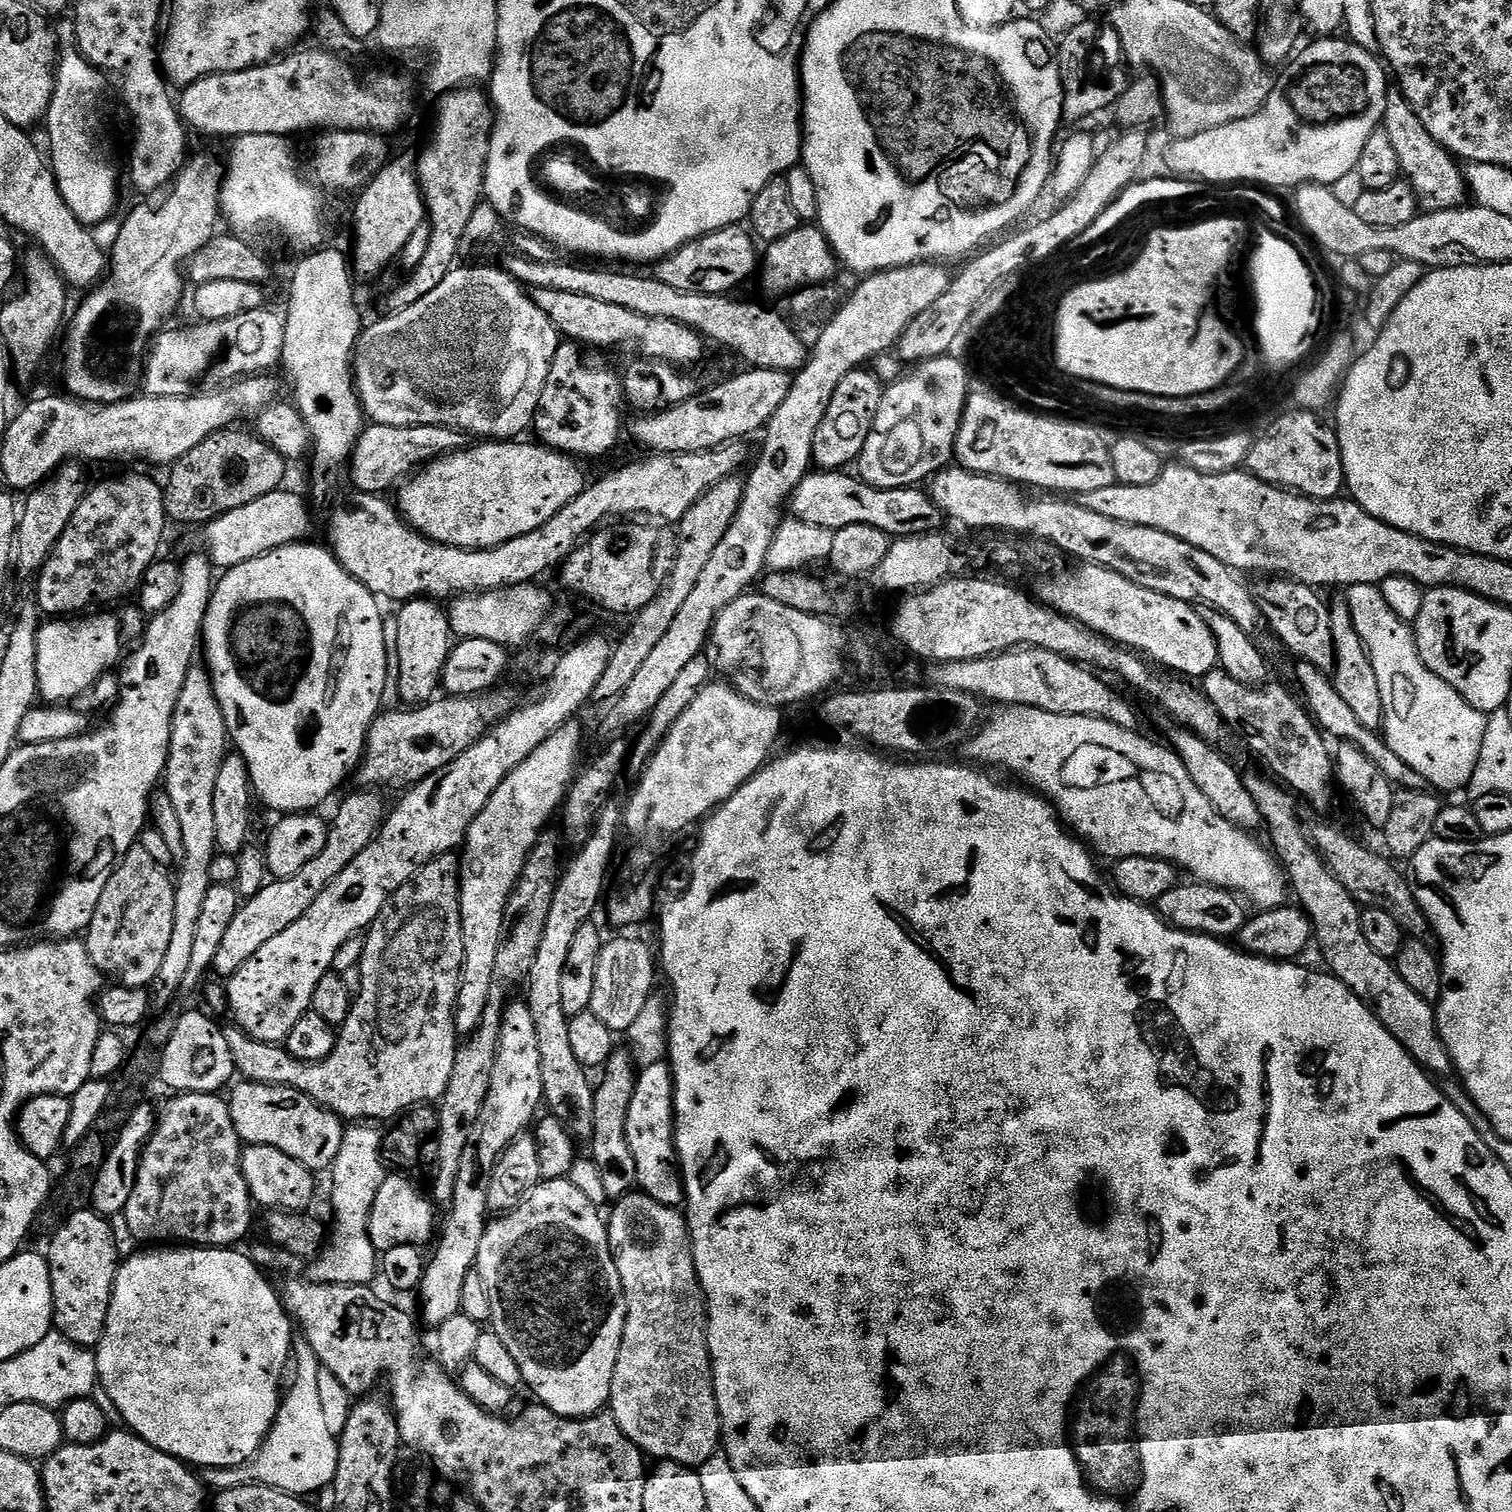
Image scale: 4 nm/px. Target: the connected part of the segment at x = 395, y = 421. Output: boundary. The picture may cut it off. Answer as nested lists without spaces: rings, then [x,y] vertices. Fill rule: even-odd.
[[[461,266],[453,267],[450,274],[446,274],[446,278],[442,278],[442,283],[431,292],[426,294],[426,298],[422,298],[422,302],[414,302],[414,306],[410,306],[406,310],[395,314],[385,315],[385,320],[380,320],[377,324],[372,324],[363,329],[360,334],[360,339],[356,341],[356,350],[354,353],[354,363],[352,366],[352,374],[354,377],[354,383],[356,385],[356,394],[360,398],[360,407],[363,408],[365,417],[373,424],[381,424],[382,426],[440,426],[442,428],[456,428],[457,431],[465,434],[471,434],[480,436],[476,438],[483,438],[488,442],[508,442],[513,438],[520,438],[524,431],[529,431],[532,428],[532,417],[535,416],[538,410],[538,398],[542,394],[542,390],[546,386],[546,374],[550,374],[550,366],[552,365],[552,359],[554,354],[558,350],[558,346],[562,343],[562,337],[557,332],[556,327],[546,318],[542,310],[538,310],[538,306],[532,301],[529,293],[525,291],[522,285],[517,281],[513,280],[508,275],[507,271],[500,270],[498,272],[494,268],[460,268]]]

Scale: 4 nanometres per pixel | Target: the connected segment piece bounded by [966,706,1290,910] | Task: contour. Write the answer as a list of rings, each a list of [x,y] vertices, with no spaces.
[[[1004,706],[990,720],[991,716],[967,741],[971,759],[977,765],[993,764],[1021,776],[1016,778],[1047,798],[1061,821],[1097,853],[1112,856],[1113,861],[1125,860],[1127,856],[1168,860],[1177,869],[1185,868],[1193,881],[1225,888],[1249,905],[1257,904],[1255,907],[1260,910],[1278,908],[1285,903],[1284,895],[1289,895],[1290,888],[1275,855],[1252,837],[1255,835],[1234,826],[1210,806],[1210,798],[1194,786],[1190,774],[1186,774],[1186,766],[1171,747],[1155,744],[1140,732],[1131,732],[1105,720],[1050,714],[1037,708]]]

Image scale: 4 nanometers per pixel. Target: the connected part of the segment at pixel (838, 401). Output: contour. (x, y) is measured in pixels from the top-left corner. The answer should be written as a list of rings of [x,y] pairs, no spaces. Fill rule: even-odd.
[[[864,370],[846,374],[846,378],[838,382],[838,390],[834,390],[830,404],[826,406],[822,424],[814,434],[812,463],[817,469],[844,470],[847,469],[847,464],[855,465],[859,461],[862,446],[866,446],[866,438],[870,438],[870,430],[878,414],[881,395],[881,381]]]

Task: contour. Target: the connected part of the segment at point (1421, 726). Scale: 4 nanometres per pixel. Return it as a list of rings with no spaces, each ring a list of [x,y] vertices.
[[[1359,584],[1347,589],[1346,599],[1348,608],[1354,618],[1354,626],[1362,638],[1362,642],[1368,647],[1368,653],[1374,666],[1374,674],[1378,674],[1378,690],[1382,694],[1382,706],[1384,707],[1384,723],[1382,736],[1386,743],[1417,772],[1424,781],[1433,789],[1444,792],[1456,792],[1467,789],[1472,780],[1478,760],[1482,754],[1482,744],[1486,738],[1488,716],[1480,712],[1474,706],[1470,706],[1453,690],[1438,674],[1431,672],[1422,662],[1422,658],[1416,649],[1416,637],[1413,629],[1405,621],[1390,610],[1389,603],[1375,584]]]

